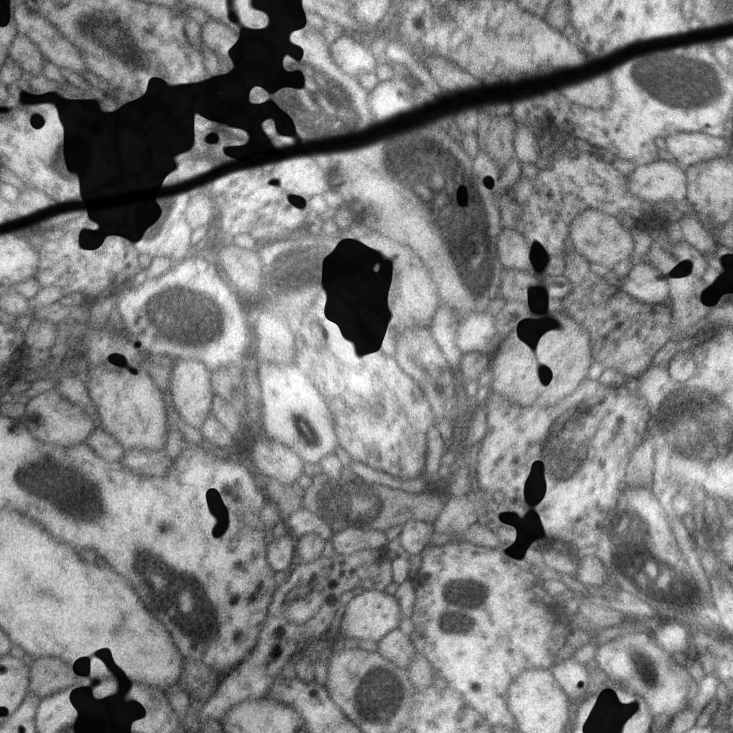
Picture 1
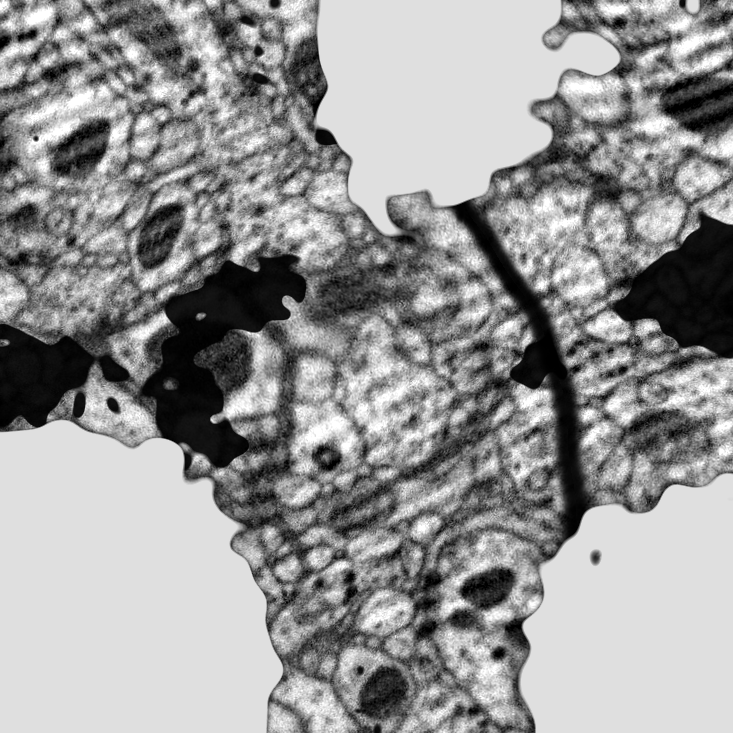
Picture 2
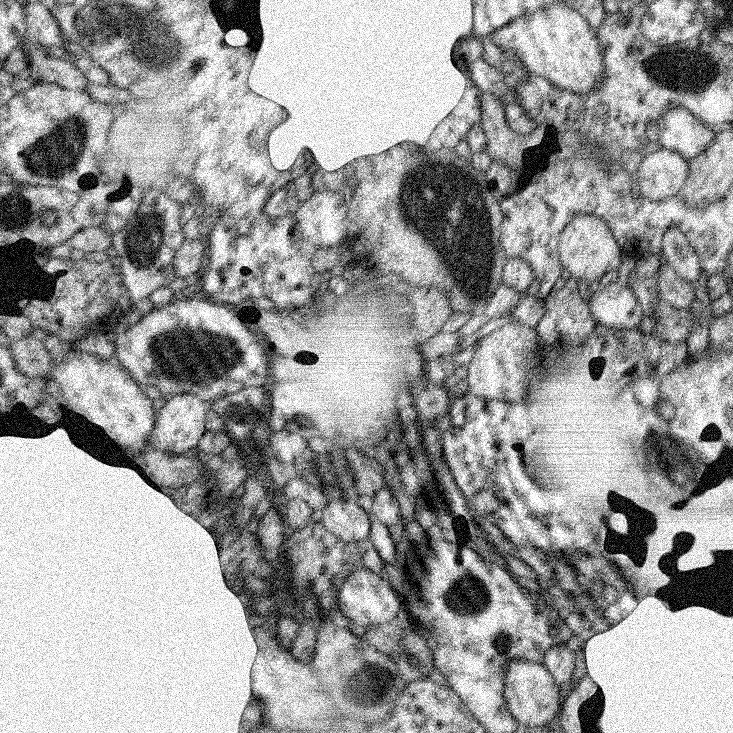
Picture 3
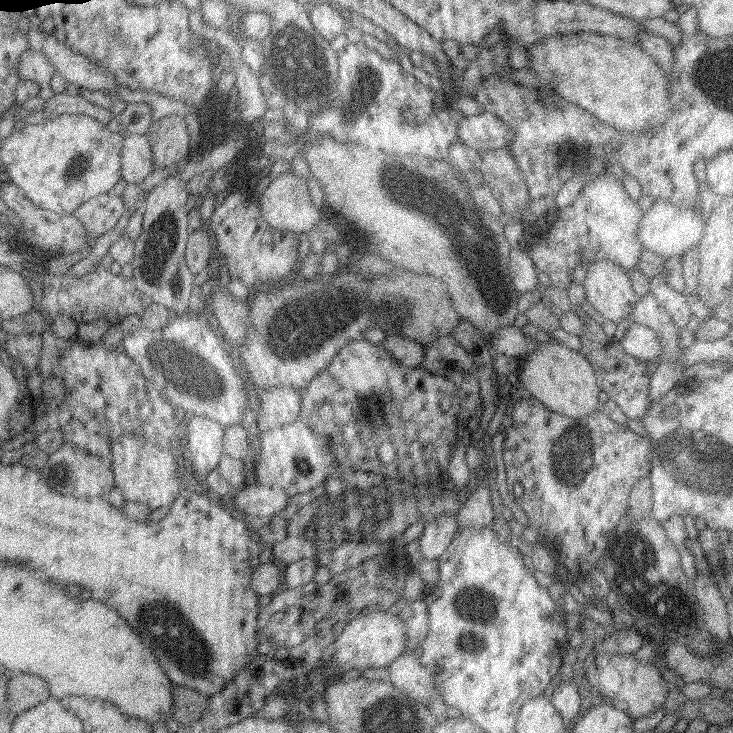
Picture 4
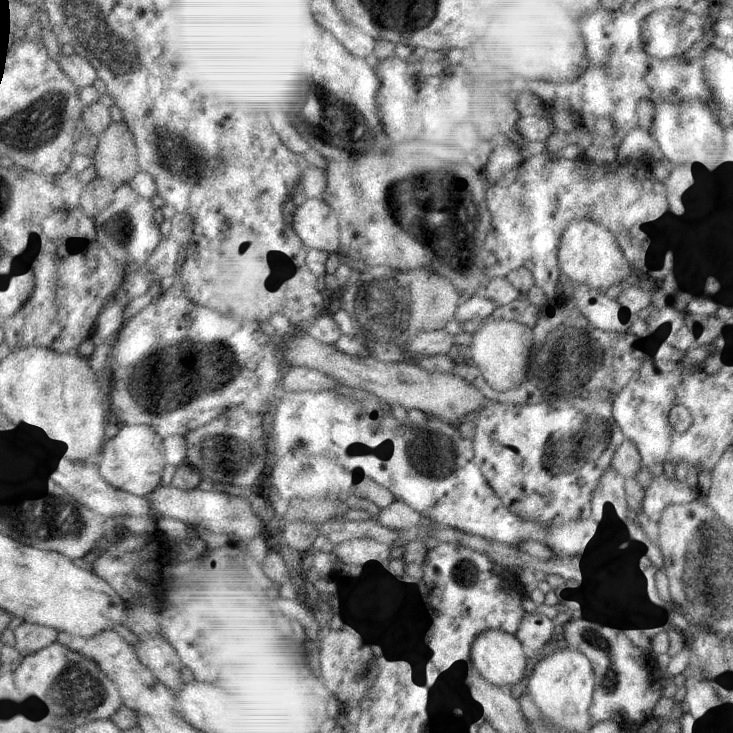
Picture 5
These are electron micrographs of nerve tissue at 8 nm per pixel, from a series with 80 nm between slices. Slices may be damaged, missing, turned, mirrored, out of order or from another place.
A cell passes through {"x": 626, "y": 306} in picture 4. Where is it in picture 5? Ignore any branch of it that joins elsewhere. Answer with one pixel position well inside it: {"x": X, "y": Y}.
{"x": 587, "y": 253}

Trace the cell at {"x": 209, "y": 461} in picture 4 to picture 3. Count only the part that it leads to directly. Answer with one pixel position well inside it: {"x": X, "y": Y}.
{"x": 182, "y": 425}

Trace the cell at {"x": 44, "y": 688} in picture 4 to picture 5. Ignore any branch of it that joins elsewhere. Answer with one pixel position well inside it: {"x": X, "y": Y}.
{"x": 32, "y": 636}

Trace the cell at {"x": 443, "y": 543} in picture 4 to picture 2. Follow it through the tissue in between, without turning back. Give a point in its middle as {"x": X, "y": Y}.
{"x": 427, "y": 527}

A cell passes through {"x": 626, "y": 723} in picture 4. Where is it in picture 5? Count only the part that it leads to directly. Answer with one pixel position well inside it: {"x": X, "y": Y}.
{"x": 561, "y": 687}

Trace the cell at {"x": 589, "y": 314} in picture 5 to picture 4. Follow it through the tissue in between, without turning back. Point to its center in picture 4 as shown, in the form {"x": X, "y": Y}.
{"x": 641, "y": 343}

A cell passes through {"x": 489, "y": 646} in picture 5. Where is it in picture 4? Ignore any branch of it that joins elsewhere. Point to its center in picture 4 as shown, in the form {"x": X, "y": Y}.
{"x": 540, "y": 731}

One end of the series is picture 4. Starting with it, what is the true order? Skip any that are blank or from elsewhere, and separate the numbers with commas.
4, 1, 2, 3, 5

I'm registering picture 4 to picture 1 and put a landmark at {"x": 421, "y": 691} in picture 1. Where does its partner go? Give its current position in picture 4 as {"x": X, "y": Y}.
{"x": 431, "y": 717}

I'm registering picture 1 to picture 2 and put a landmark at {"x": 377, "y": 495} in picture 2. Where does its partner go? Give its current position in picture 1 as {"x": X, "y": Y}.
{"x": 362, "y": 494}

